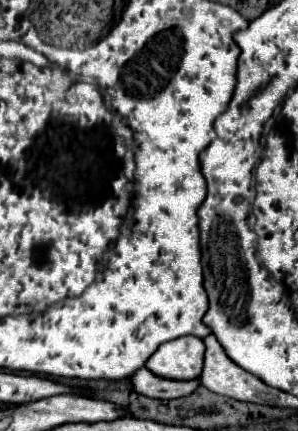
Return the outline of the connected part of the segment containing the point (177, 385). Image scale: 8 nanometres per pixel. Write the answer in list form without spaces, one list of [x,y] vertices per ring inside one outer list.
[[[147,368],[137,370],[133,376],[133,386],[139,394],[145,394],[149,398],[159,398],[159,400],[171,400],[171,398],[181,398],[193,394],[201,382],[195,380],[169,380],[155,376]]]

